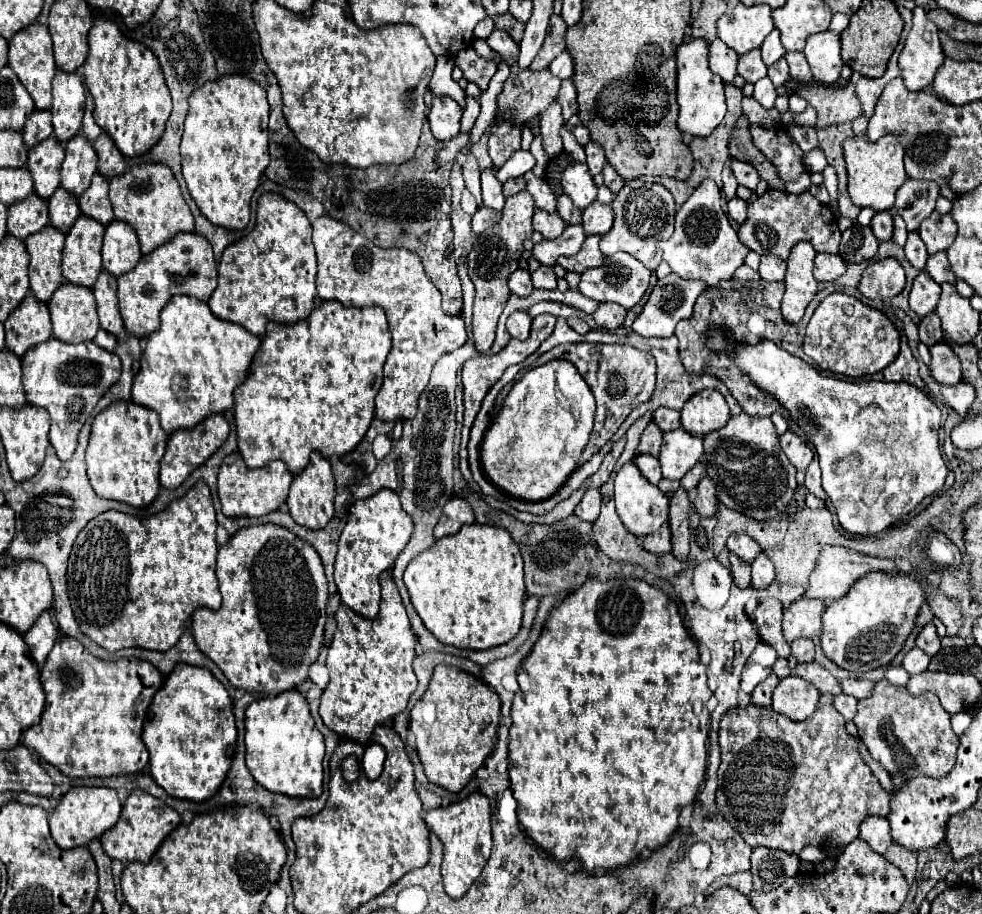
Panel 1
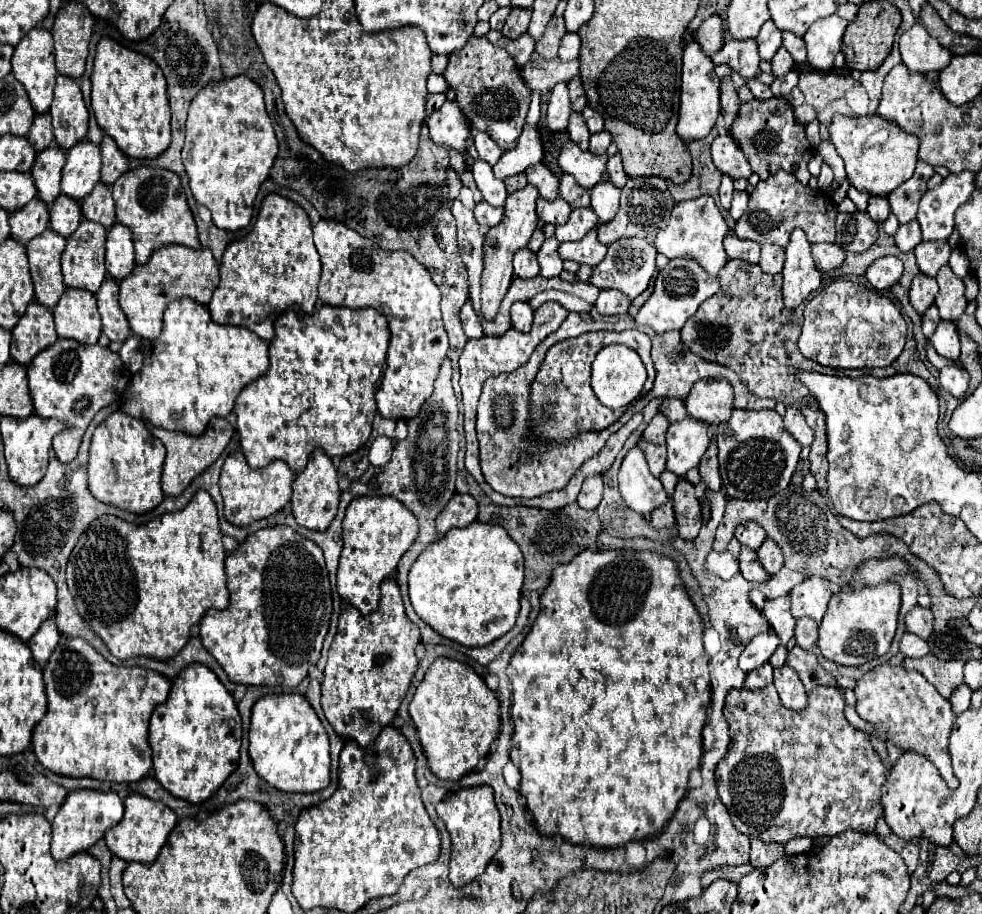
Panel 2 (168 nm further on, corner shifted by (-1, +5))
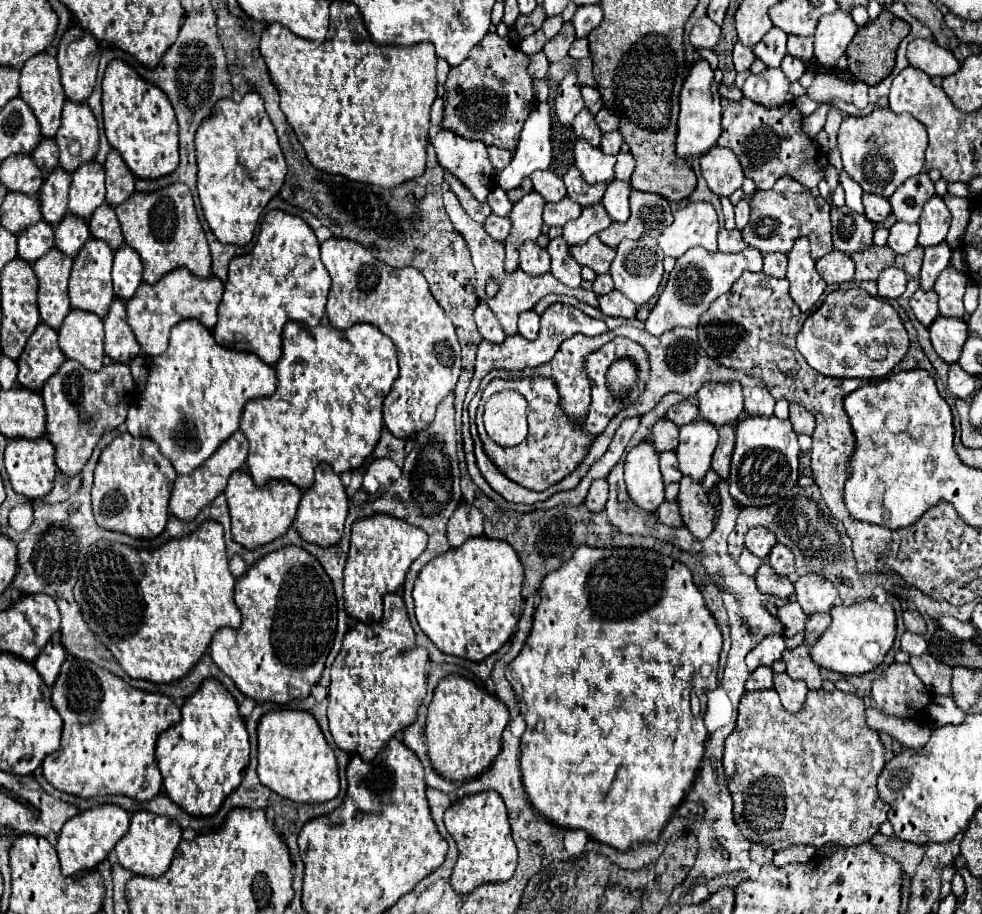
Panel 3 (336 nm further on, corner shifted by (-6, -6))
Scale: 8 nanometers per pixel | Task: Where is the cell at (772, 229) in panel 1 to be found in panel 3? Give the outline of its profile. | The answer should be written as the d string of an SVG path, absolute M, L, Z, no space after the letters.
M781 176L773 188L757 190L751 198L751 218L741 230L743 242L761 250L761 252L783 252L787 254L793 242L799 236L807 236L811 242L811 258L819 260L821 256L833 250L831 242L831 222L829 222L829 202L821 196L815 198L803 184L789 176Z

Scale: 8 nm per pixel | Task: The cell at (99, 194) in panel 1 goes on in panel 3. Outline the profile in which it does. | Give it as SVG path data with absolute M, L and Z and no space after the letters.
M107 204L99 206L93 212L93 216L89 220L89 230L91 230L93 238L107 242L111 246L111 250L117 250L123 246L123 234L121 234L119 220L115 216L115 210L109 208Z

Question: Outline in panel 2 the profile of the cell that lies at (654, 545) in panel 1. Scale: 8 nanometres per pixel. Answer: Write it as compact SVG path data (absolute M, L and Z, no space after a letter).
M670 503L670 505L664 505L664 507L660 507L660 509L656 509L656 513L650 515L648 523L650 523L654 529L670 529L670 527L674 527L672 503Z

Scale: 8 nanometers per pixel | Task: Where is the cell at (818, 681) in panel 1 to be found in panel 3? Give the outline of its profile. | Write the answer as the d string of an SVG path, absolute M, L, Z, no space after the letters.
M799 644L793 650L785 650L783 660L787 664L787 674L793 680L803 680L809 686L809 690L819 690L821 688L819 668L811 662L807 644Z

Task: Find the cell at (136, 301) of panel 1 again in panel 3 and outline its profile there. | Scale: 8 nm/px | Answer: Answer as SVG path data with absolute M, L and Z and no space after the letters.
M177 268L163 276L157 284L141 284L135 296L127 302L129 326L141 346L141 352L147 356L157 356L165 352L169 342L171 328L187 318L197 318L207 330L213 330L217 324L217 306L223 296L223 282L215 276L205 280L193 276L185 268Z

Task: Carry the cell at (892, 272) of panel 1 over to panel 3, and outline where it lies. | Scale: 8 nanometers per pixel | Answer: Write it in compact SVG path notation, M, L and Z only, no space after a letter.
M887 268L877 278L879 296L881 298L889 298L889 300L899 298L905 292L905 284L907 284L907 274L901 272L899 268Z

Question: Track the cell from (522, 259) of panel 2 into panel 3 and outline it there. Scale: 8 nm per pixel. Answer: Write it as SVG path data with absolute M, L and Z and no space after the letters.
M527 240L521 248L519 266L531 276L541 276L541 274L549 272L549 252L545 248L541 248L537 242Z

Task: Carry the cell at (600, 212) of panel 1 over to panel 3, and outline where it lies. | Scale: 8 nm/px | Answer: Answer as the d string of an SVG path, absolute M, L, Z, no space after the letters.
M611 180L603 196L603 206L613 222L625 222L629 218L629 192L631 184L623 180Z

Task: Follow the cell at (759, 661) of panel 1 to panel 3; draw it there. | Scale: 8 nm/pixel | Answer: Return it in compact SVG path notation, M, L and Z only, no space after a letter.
M769 634L769 636L765 636L747 654L747 666L749 666L749 670L755 670L757 666L771 666L775 660L781 660L783 650L785 650L785 638L783 638L783 634Z

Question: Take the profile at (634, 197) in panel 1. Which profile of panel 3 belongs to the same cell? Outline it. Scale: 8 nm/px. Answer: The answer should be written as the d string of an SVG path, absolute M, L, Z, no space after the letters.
M631 190L629 200L631 200L629 220L625 224L609 226L603 232L599 232L601 242L609 244L611 248L617 248L617 244L623 238L629 240L641 240L645 236L657 238L661 230L673 222L673 208L661 196Z

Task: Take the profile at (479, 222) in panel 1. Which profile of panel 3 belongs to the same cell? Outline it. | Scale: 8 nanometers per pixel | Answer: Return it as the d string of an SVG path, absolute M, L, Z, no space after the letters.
M489 214L483 226L485 226L487 234L489 234L493 240L505 242L505 238L509 236L509 230L511 230L511 220L509 220L509 218L495 216L495 214Z

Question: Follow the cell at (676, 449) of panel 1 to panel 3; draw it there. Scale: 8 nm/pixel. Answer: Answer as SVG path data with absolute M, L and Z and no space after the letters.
M695 420L693 424L681 426L679 432L679 468L685 476L699 482L711 468L711 456L719 440L717 428L707 420Z

